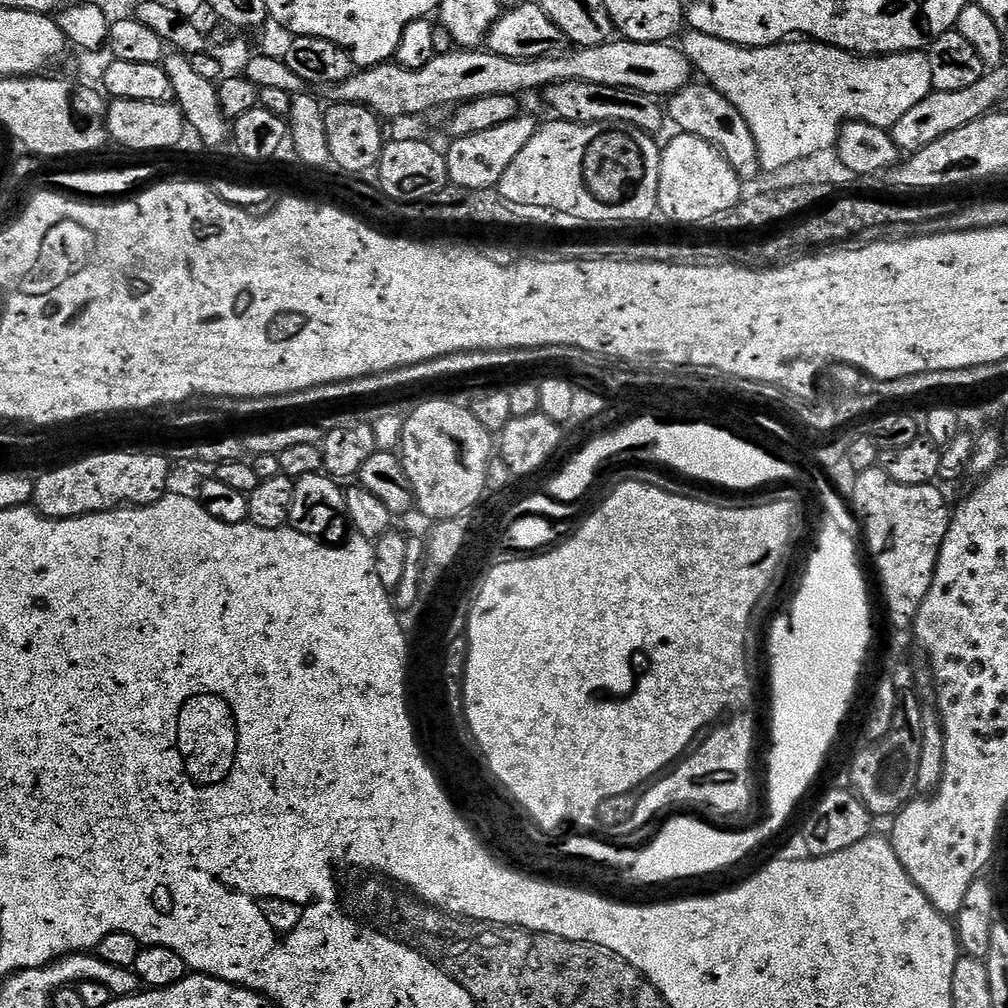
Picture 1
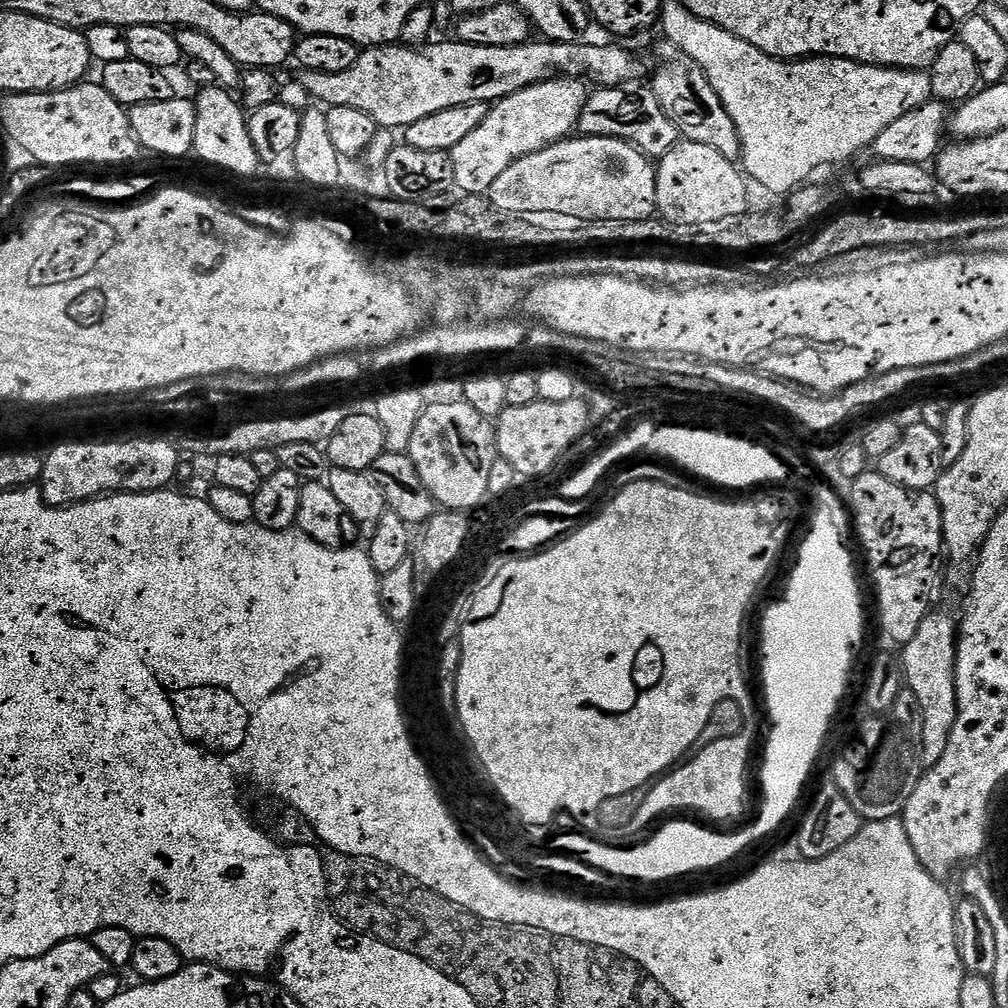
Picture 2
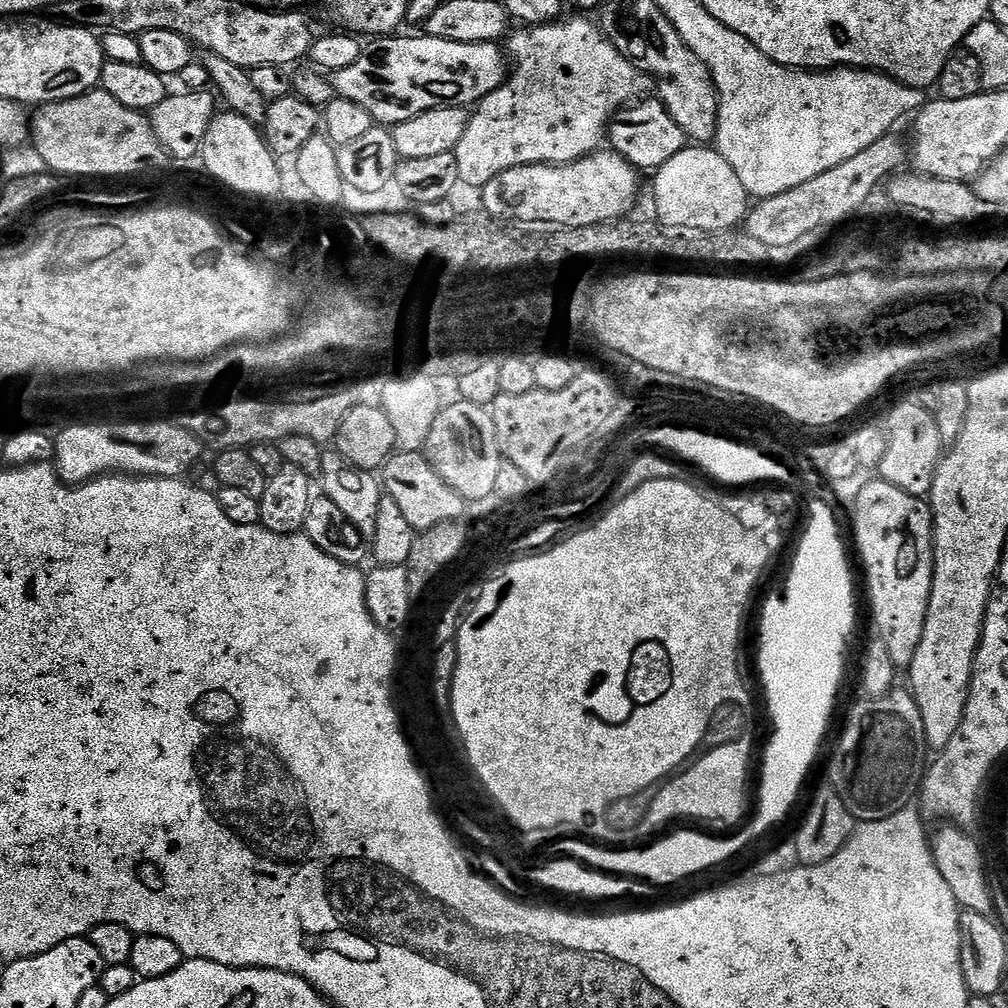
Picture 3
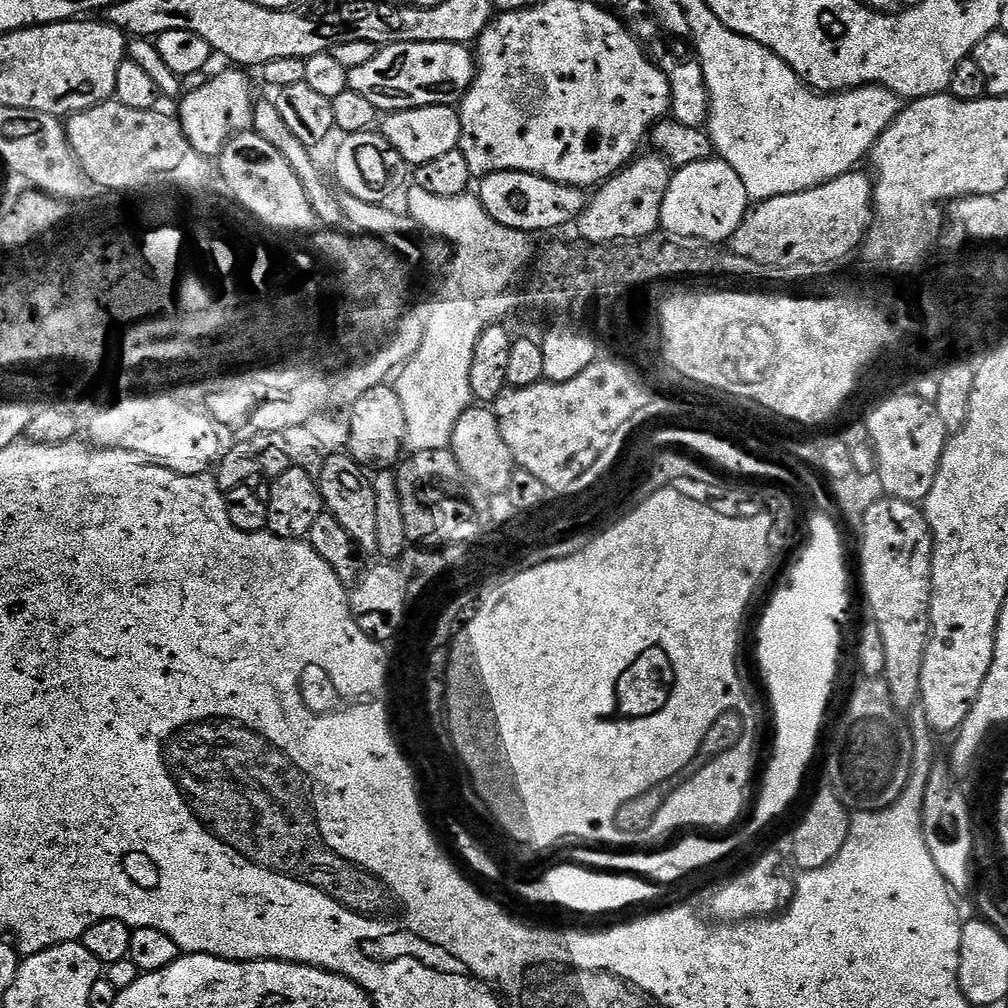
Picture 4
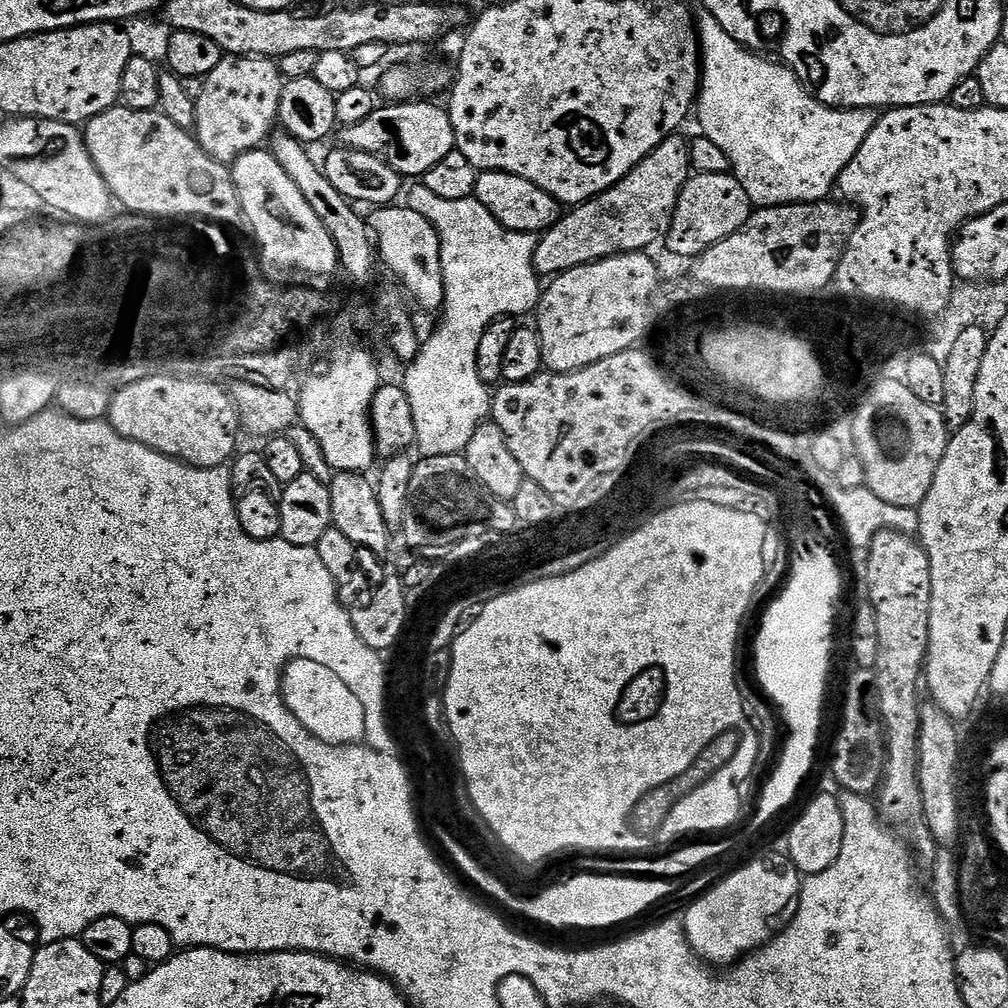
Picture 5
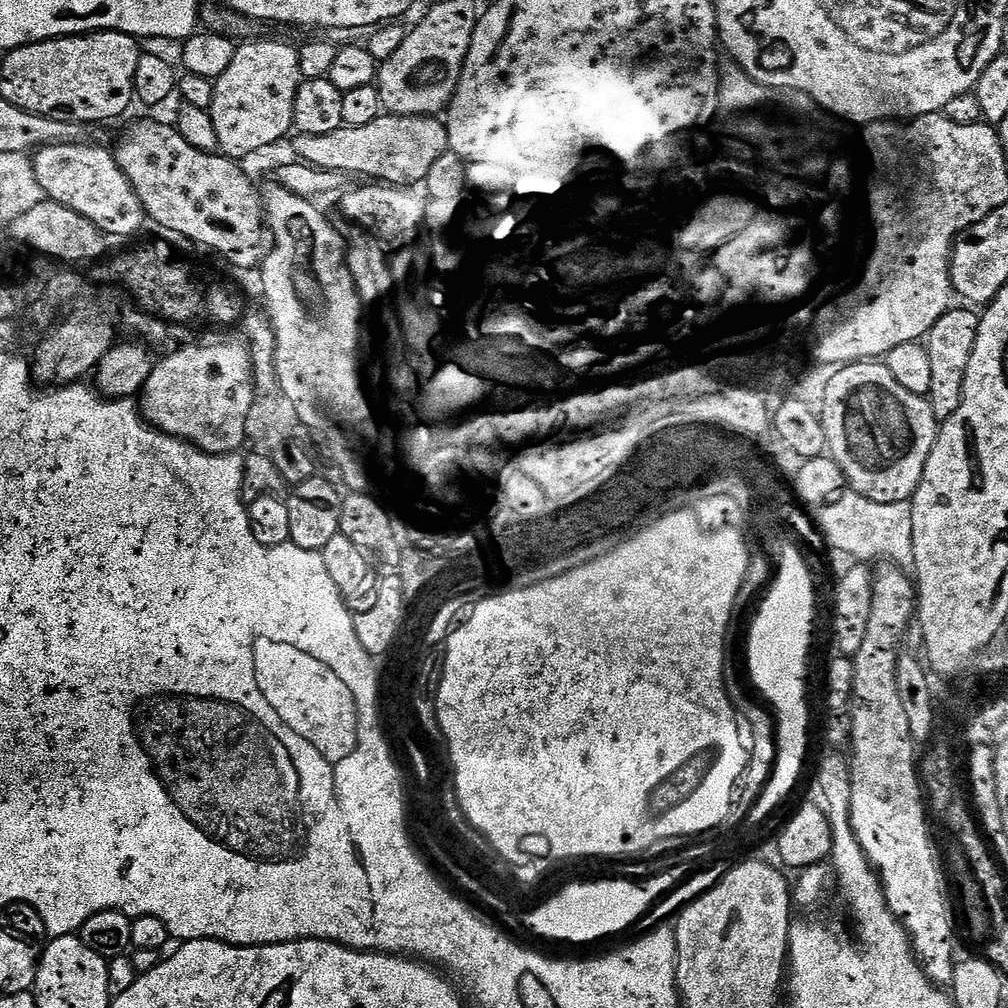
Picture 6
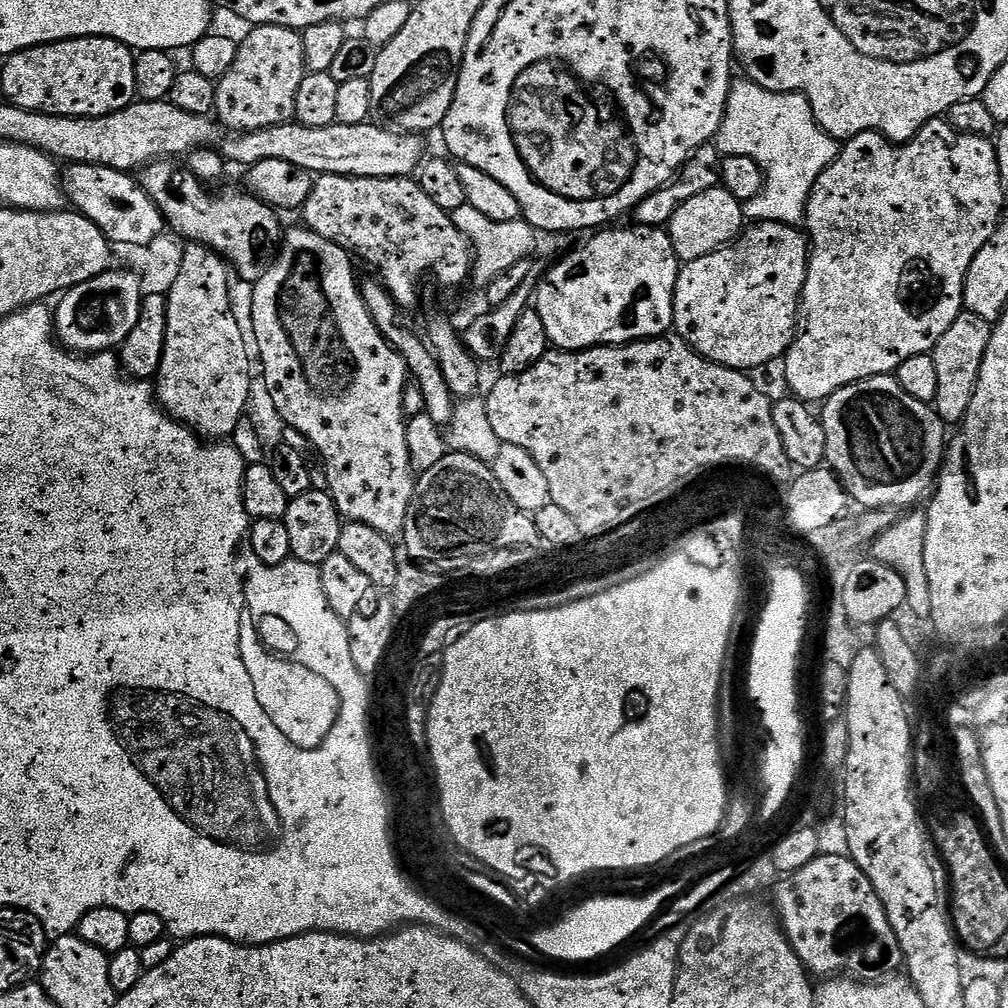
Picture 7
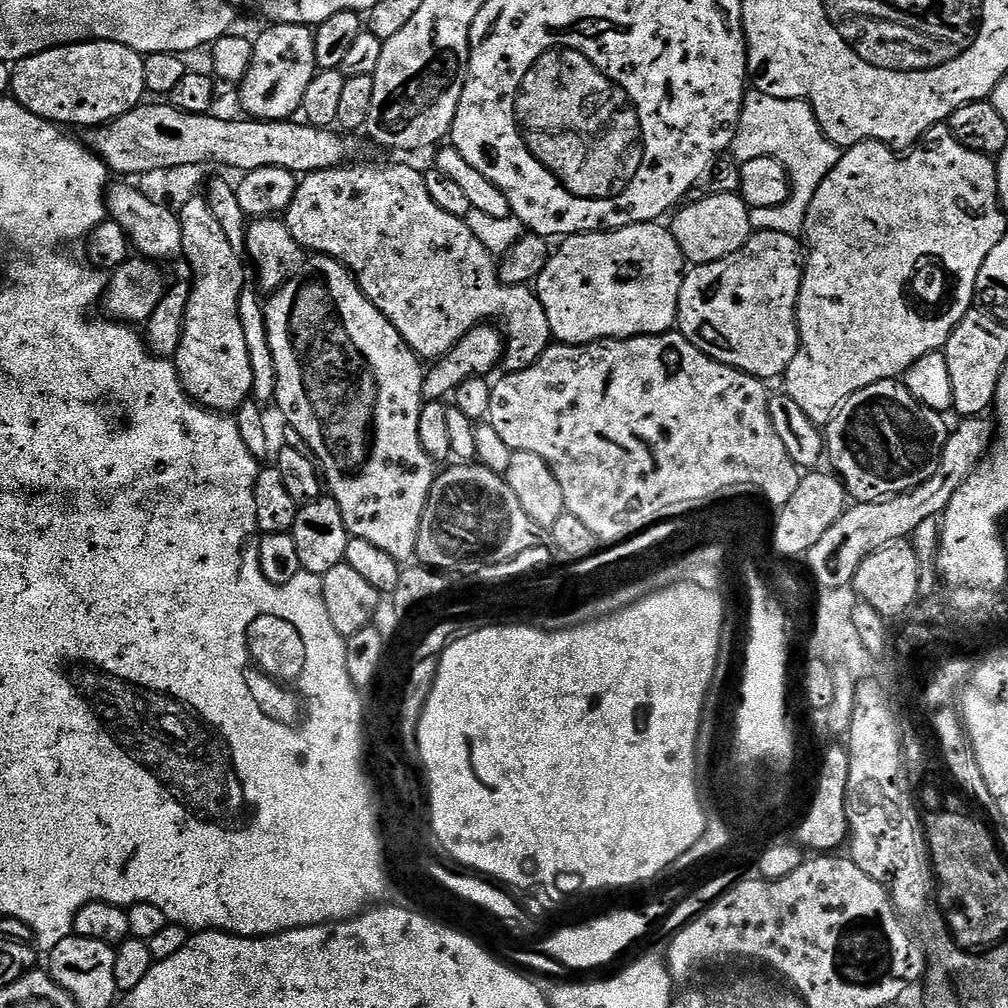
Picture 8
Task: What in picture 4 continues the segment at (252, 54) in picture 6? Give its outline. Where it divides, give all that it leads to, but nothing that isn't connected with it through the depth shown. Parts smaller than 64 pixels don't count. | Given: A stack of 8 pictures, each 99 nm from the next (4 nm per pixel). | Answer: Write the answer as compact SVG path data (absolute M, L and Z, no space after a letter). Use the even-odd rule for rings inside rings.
M244 70L232 71L236 72L220 72L213 80L205 79L202 86L185 91L179 101L178 119L181 129L190 146L198 154L209 158L219 157L233 136L249 131L252 127L254 97L252 84L248 81L249 73Z

